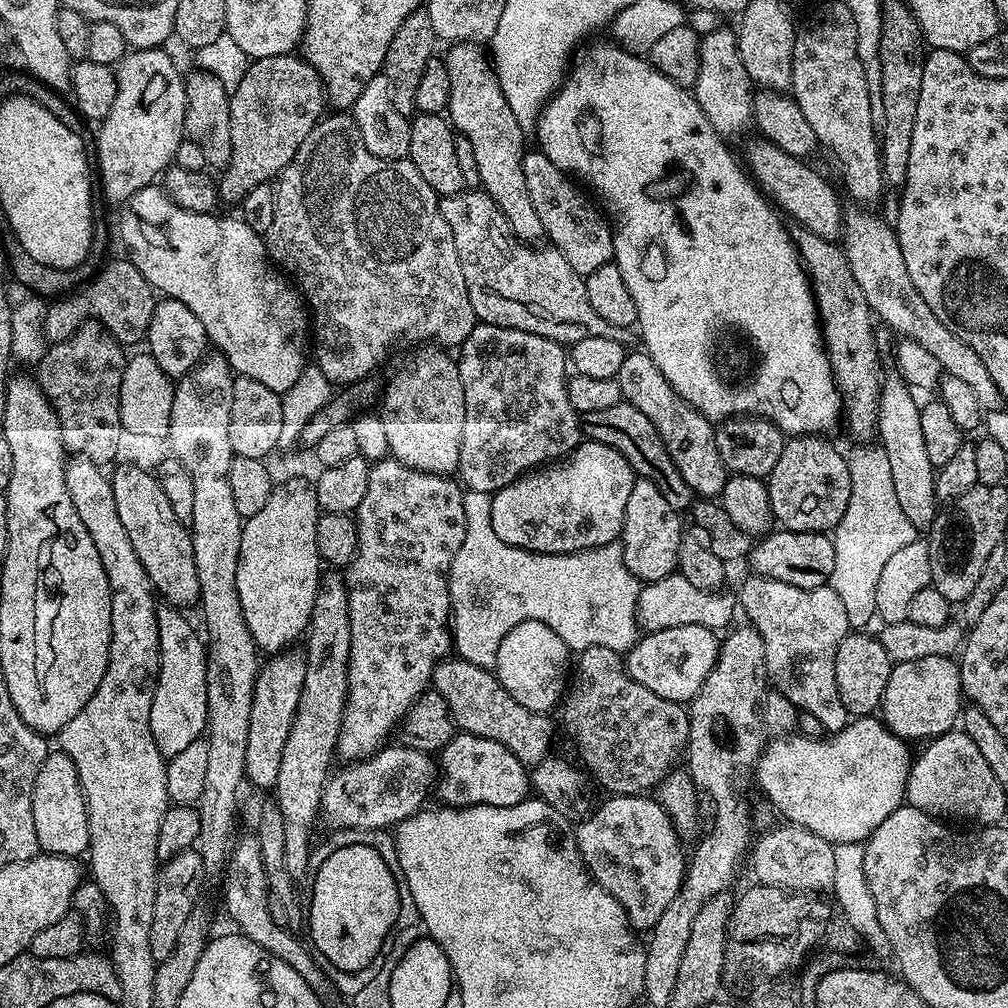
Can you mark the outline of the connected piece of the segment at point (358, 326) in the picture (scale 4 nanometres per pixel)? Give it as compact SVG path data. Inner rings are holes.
M325 115L312 127L310 134L306 134L306 142L298 146L298 154L294 154L294 158L282 169L275 181L274 222L270 222L270 230L266 233L266 251L273 265L279 266L291 277L301 297L306 301L306 308L310 313L310 336L314 344L316 340L315 367L320 368L322 374L326 374L326 378L331 380L333 385L352 386L371 377L376 363L387 354L388 348L394 347L399 340L420 340L416 342L459 346L470 334L470 330L476 328L478 319L470 302L466 278L462 278L462 262L458 258L458 246L454 246L454 234L450 234L450 226L446 226L446 218L442 218L440 200L436 192L430 190L430 186L426 186L426 178L418 174L411 160L407 158L387 160L370 154L370 150L366 150L366 146L358 138L360 131L353 116L336 115L340 116Z

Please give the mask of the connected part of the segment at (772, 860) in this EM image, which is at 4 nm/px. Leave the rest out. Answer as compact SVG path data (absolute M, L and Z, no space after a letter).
M784 822L781 825L781 828L770 829L761 840L759 837L751 849L750 864L752 860L755 879L771 888L798 893L816 894L819 888L831 889L834 882L833 844L796 824Z

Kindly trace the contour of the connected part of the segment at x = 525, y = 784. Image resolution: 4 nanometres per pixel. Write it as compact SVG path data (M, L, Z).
M460 732L453 735L451 742L438 753L438 779L434 784L434 792L440 795L439 803L450 808L471 808L473 804L489 804L495 808L514 806L529 799L529 773L525 764L506 745L478 738L469 732Z

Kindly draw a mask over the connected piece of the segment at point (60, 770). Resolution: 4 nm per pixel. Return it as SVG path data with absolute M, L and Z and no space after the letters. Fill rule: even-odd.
M59 750L49 751L48 756L42 762L42 770L38 770L38 778L34 778L34 790L32 791L32 809L34 810L34 831L38 833L41 853L49 856L70 856L80 858L88 851L88 807L84 801L84 791L80 789L78 770L74 762L66 753Z

